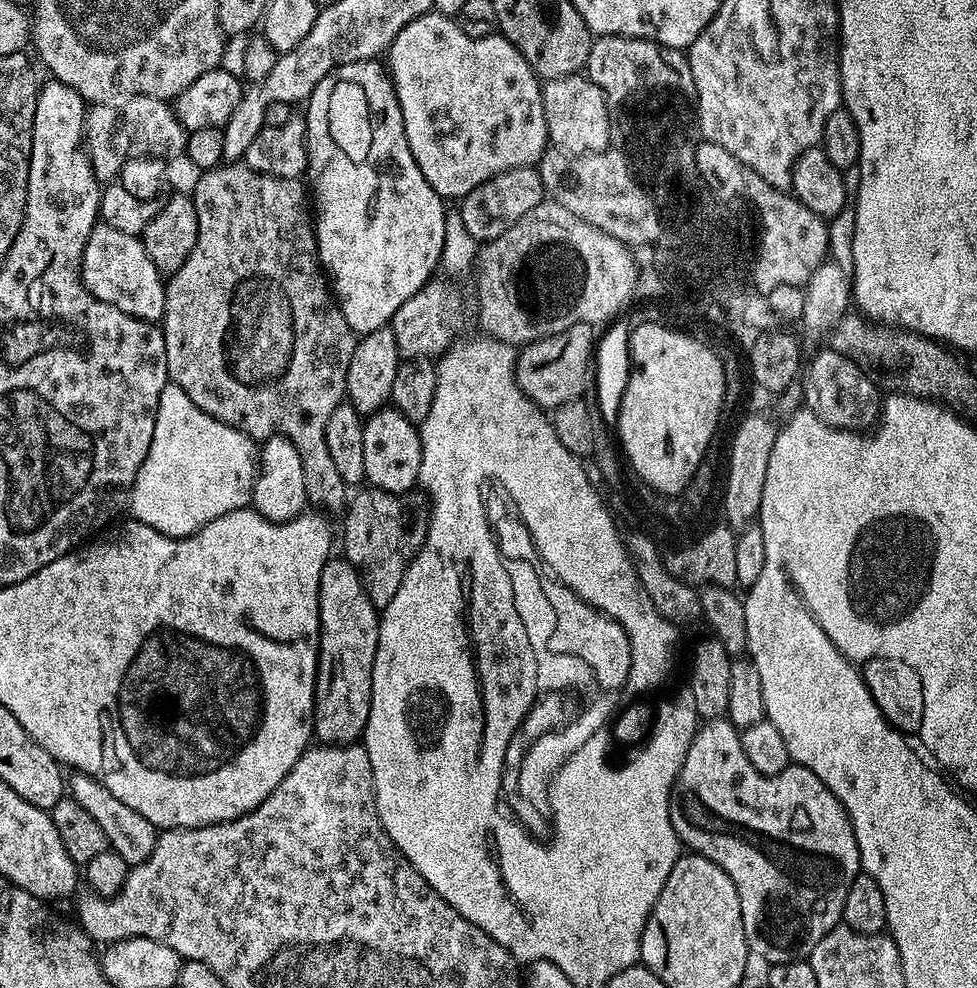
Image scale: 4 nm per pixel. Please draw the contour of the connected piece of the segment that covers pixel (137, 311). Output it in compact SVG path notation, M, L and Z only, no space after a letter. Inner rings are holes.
M98 222L86 242L86 250L80 259L80 277L86 290L110 306L118 306L126 314L145 322L160 322L164 318L166 306L165 277L150 262L144 241L140 236L122 234L114 226Z

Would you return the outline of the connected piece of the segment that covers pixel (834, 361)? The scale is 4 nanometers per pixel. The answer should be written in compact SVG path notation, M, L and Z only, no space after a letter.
M823 350L812 361L807 361L806 367L802 372L802 404L807 411L814 415L826 426L831 428L843 428L845 432L864 432L871 429L879 421L880 410L882 407L882 392L876 387L870 377L861 368L854 366L850 358L831 350Z

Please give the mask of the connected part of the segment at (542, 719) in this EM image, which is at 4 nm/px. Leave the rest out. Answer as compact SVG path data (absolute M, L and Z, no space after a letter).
M550 686L550 694L546 692L546 698L536 698L536 710L534 714L530 716L530 720L526 724L522 724L520 729L517 730L510 742L510 748L508 748L508 754L506 758L502 758L502 784L506 786L504 792L499 794L501 807L505 810L504 816L507 821L514 822L519 829L528 832L528 836L531 841L538 844L538 846L544 846L549 848L554 844L556 835L559 835L559 831L556 828L555 823L545 821L536 812L530 804L522 802L522 800L510 800L508 792L512 792L514 784L516 784L516 774L524 774L524 766L526 766L526 760L528 756L532 754L532 750L536 748L538 742L546 740L546 738L556 738L556 736L566 736L570 732L570 728L574 728L578 724L578 717L576 714L568 714L568 704L562 698L566 697L568 690L561 688L560 686Z

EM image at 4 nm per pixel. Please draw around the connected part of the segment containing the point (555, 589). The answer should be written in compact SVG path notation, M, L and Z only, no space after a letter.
M557 579L542 581L542 586L550 586L548 599L551 600L552 605L556 605L559 616L560 632L554 634L552 648L560 652L576 652L584 656L600 672L604 690L612 692L612 684L620 684L620 680L624 680L624 672L628 672L628 644L624 644L626 632L620 632L620 628L616 628L616 621L592 608L583 598L576 596Z

